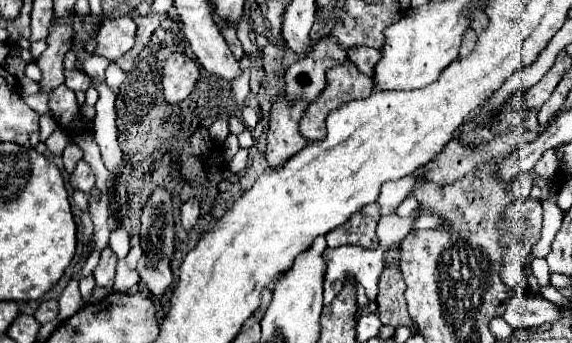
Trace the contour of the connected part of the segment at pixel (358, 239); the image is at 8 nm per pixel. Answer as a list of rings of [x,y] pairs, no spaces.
[[[371,203],[363,209],[359,209],[359,213],[355,213],[355,217],[351,217],[351,221],[347,221],[347,225],[339,225],[339,229],[333,229],[331,233],[327,233],[327,243],[329,247],[339,247],[339,245],[359,245],[359,247],[367,247],[367,249],[375,249],[377,243],[377,221],[379,221],[381,213],[379,213],[379,205]]]

